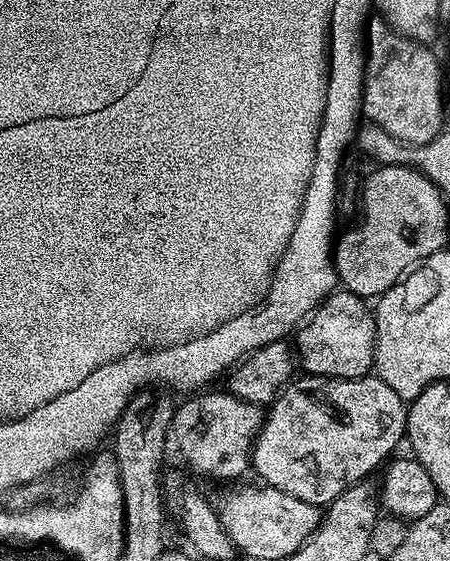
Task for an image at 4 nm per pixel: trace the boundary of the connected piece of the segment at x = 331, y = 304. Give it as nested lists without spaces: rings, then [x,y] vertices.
[[[341,287],[329,294],[312,313],[307,320],[296,330],[297,345],[295,341],[295,357],[305,368],[306,374],[319,377],[342,377],[343,379],[355,379],[356,377],[368,377],[374,368],[373,352],[377,346],[377,318],[370,302],[363,297],[356,297],[348,289]]]

